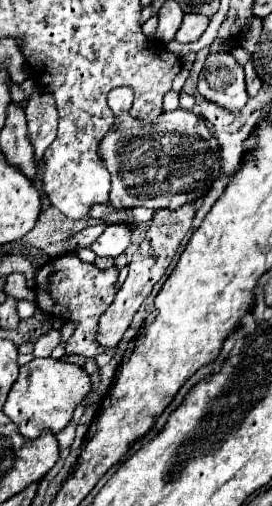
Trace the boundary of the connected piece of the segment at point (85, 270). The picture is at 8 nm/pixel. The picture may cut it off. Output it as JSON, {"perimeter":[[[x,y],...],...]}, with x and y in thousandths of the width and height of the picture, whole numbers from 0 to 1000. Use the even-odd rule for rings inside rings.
{"perimeter":[[[232,504],[195,512],[188,520],[158,524],[136,540],[136,603],[188,623],[224,630],[261,630],[283,638],[268,670],[246,674],[246,702],[305,702],[305,706],[357,706],[379,690],[357,682],[357,638],[379,615],[408,603],[423,587],[423,555],[430,555],[430,528],[408,532],[357,532],[342,520],[305,520],[283,504]]]}

